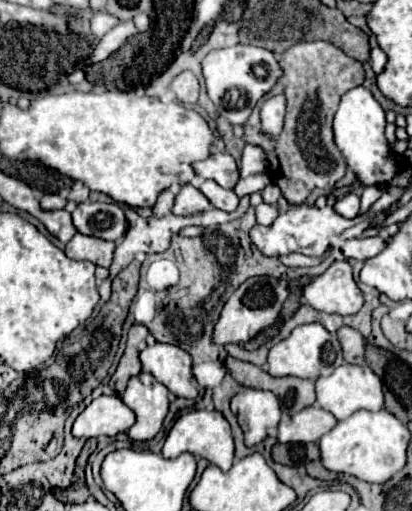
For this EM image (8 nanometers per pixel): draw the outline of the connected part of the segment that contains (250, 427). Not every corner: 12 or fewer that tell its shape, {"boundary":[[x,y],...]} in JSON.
{"boundary":[[245,388],[231,412],[245,446],[261,444],[281,418],[273,392]]}

